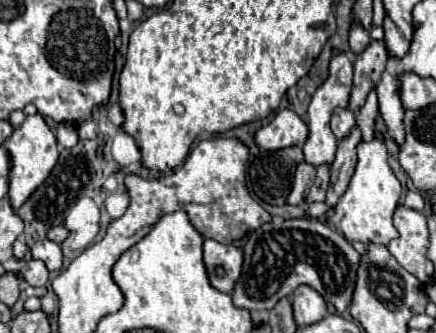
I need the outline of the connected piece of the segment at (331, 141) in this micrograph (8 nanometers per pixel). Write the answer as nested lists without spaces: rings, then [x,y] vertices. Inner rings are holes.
[[[340,53],[336,57],[332,57],[330,61],[330,77],[324,81],[322,87],[316,89],[316,93],[312,95],[312,101],[310,101],[310,107],[308,107],[308,129],[310,129],[310,135],[308,135],[308,141],[304,145],[304,161],[308,165],[332,165],[334,161],[334,155],[336,155],[336,137],[334,133],[330,131],[330,115],[336,107],[348,107],[348,101],[350,101],[350,89],[352,89],[352,63],[350,59],[346,57],[346,53]]]

